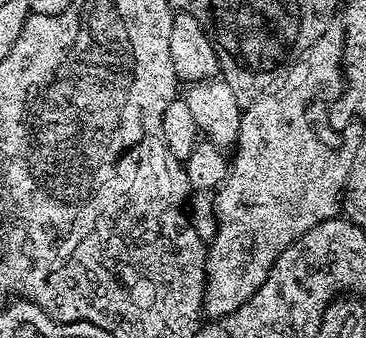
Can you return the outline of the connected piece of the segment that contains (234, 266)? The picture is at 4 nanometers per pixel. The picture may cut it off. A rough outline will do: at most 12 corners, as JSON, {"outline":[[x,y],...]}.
{"outline":[[342,30],[242,110],[202,311],[226,317],[339,216]]}

